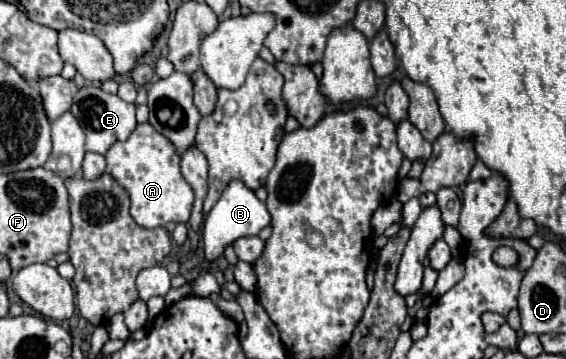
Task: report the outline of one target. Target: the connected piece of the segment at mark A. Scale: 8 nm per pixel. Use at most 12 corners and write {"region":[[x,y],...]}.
{"region":[[150,123],[106,153],[140,227],[188,223],[194,191]]}

